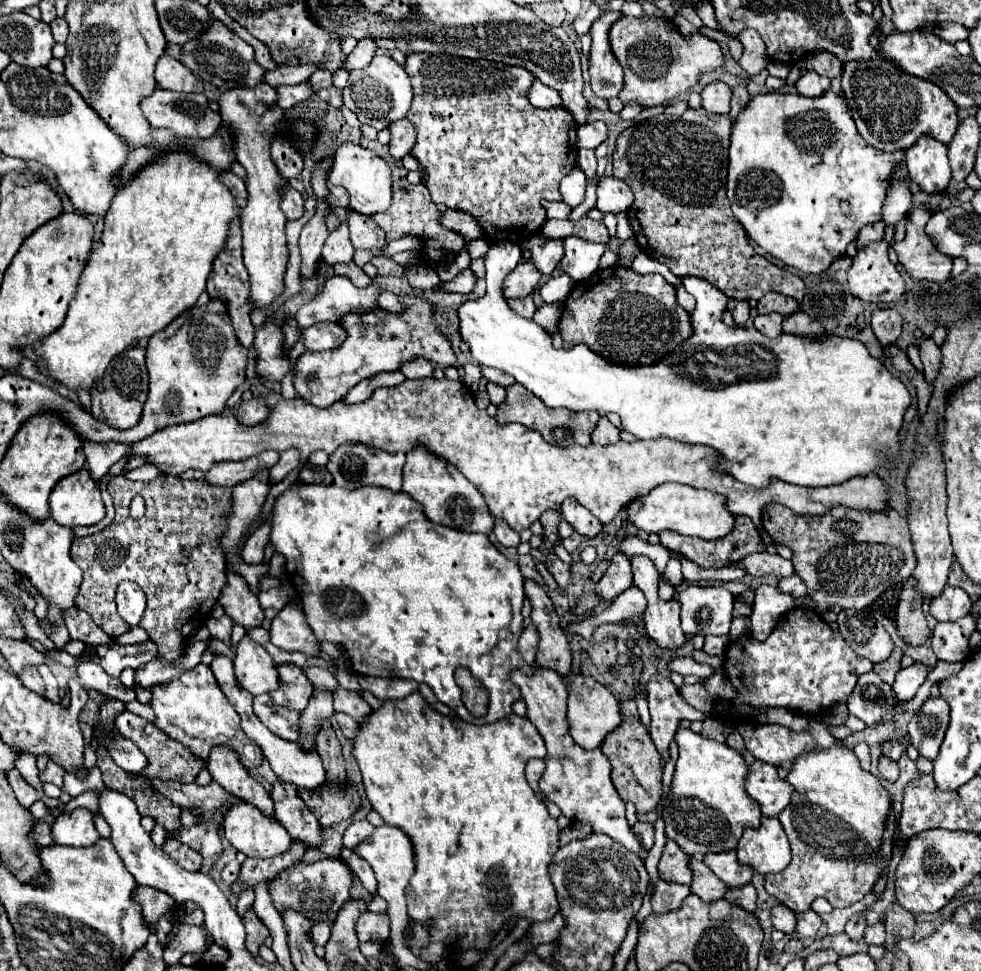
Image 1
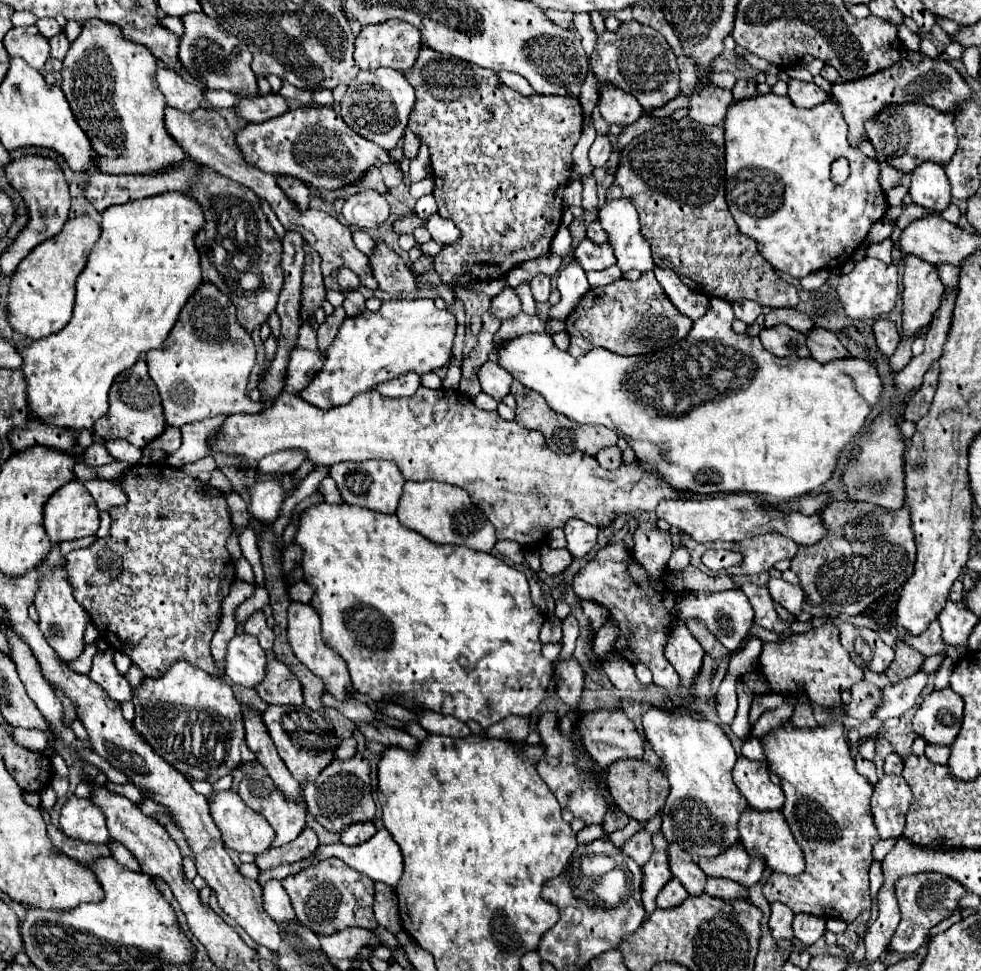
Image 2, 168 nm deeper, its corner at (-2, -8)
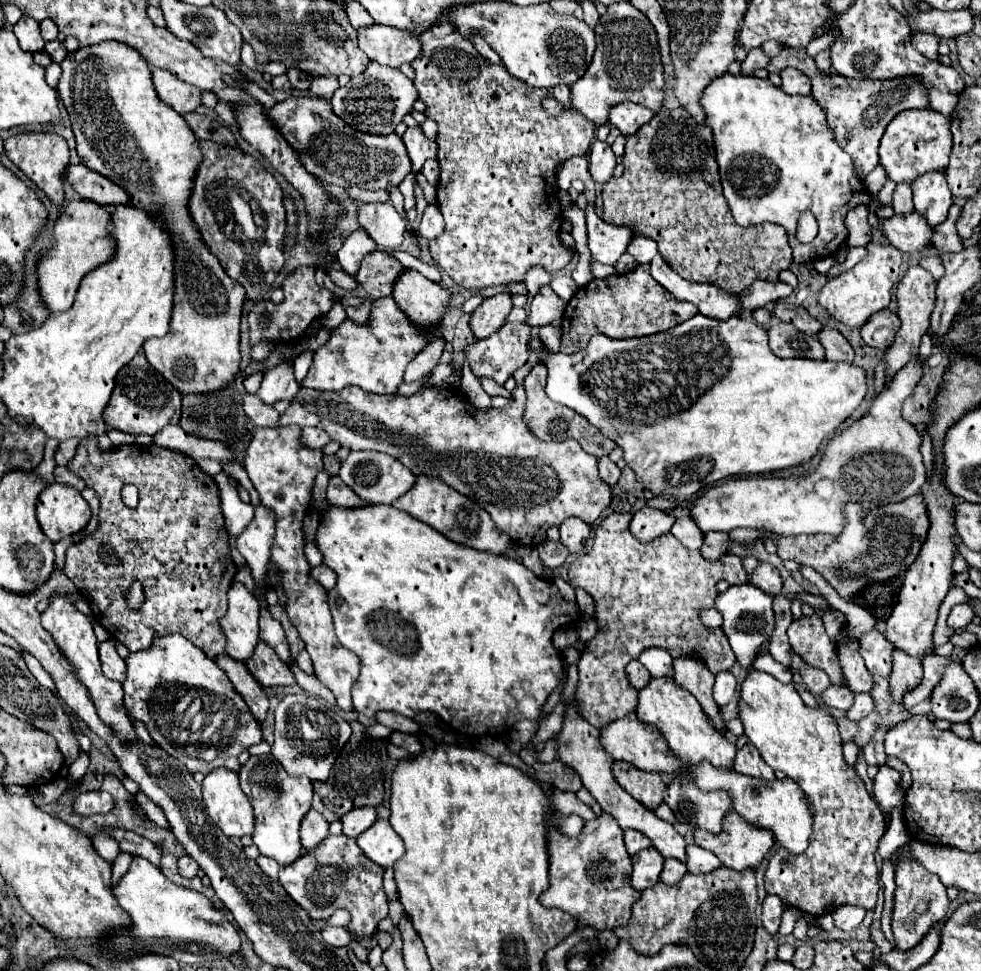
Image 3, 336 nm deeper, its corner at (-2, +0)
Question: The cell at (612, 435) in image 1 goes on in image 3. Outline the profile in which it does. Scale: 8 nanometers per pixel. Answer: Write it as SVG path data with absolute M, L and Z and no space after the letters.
M606 456L598 460L598 468L600 468L600 478L608 484L608 486L616 486L618 476L620 476L620 468Z

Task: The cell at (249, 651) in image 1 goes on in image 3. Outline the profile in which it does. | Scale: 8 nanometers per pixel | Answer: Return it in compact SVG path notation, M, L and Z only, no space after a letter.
M240 582L228 590L228 612L220 618L220 628L226 636L226 652L234 660L248 660L258 642L260 602Z

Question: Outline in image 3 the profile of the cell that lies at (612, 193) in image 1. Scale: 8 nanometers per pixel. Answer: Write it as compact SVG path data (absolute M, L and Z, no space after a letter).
M634 234L634 240L628 244L628 252L634 256L636 262L650 262L658 254L658 246L654 240L648 240L640 234Z

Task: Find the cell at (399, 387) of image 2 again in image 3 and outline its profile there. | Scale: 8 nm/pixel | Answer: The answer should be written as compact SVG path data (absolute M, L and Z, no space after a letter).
M434 338L432 344L428 344L424 348L424 352L420 352L406 368L406 374L404 374L404 380L406 382L414 382L414 380L420 380L424 378L426 374L432 372L432 368L438 364L440 356L442 356L442 350L444 350L444 340L442 338Z

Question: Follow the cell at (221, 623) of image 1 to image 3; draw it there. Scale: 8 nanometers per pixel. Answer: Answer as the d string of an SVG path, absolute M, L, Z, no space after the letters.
M260 504L256 506L252 524L248 524L248 528L244 528L244 532L238 536L236 548L244 556L246 564L252 568L252 578L264 588L272 540L274 540L274 516Z

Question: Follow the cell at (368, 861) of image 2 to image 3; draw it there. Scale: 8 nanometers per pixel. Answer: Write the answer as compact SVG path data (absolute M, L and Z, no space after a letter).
M378 818L366 832L358 836L356 842L362 852L382 868L390 868L404 854L404 844L400 836L390 828L388 820Z

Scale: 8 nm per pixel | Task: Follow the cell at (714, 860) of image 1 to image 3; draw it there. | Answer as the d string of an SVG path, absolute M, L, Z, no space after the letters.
M728 810L728 814L724 816L724 826L718 834L712 834L706 828L696 826L694 828L694 842L698 846L714 852L724 866L734 868L734 870L746 870L746 868L756 868L760 864L760 860L768 854L768 850L774 844L774 834L766 828L756 828L756 826L748 824L738 812Z

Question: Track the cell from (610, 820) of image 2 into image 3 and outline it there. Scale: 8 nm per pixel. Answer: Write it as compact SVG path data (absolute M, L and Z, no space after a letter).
M552 786L552 798L554 798L556 810L566 812L566 816L576 814L582 820L594 820L596 818L596 814L584 802L580 802L574 792L564 792L564 790L558 790L556 786Z

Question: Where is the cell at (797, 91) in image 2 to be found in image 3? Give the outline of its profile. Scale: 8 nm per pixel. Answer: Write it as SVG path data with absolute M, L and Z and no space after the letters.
M784 68L780 72L780 76L782 76L782 90L786 94L802 94L802 96L810 94L808 76L804 76L800 70L796 70L796 68Z

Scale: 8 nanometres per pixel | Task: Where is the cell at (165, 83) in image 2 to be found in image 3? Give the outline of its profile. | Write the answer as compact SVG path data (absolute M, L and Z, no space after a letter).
M152 68L152 82L158 98L178 114L194 112L200 106L200 90L176 80L162 68Z

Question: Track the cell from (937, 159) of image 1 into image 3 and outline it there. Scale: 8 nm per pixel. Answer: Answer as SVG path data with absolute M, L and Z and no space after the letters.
M930 172L928 176L920 176L920 180L912 184L912 192L914 210L926 218L930 228L936 228L946 220L948 208L952 206L952 192L942 172Z

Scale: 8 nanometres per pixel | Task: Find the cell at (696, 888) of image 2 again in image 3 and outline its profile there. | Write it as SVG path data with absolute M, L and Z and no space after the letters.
M576 702L572 706L568 706L566 710L566 718L564 718L564 726L562 732L556 736L556 758L562 760L564 764L572 766L580 778L582 784L590 790L590 794L598 800L598 804L602 806L604 812L612 814L622 830L634 828L642 834L646 834L652 840L652 846L664 856L664 858L676 858L676 860L684 860L686 862L686 842L684 838L674 830L672 824L660 820L652 810L644 808L638 800L634 800L626 790L622 790L622 786L614 780L612 776L612 756L604 750L604 746L600 744L600 730L592 728L592 724L588 724L586 720L580 720L580 716L576 716Z

